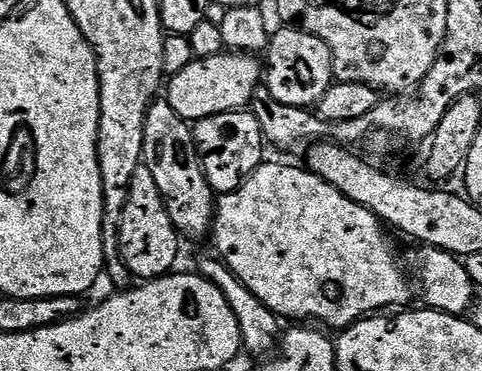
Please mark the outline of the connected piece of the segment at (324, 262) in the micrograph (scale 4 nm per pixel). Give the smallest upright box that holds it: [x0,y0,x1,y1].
[211,162,413,330]

